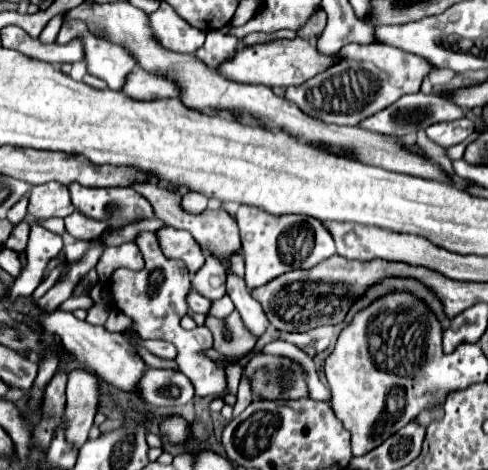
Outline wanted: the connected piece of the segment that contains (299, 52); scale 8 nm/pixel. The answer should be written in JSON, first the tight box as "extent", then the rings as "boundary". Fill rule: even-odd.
{"extent":[219,37,341,87],"boundary":[[[295,37],[295,39],[275,39],[269,43],[261,43],[261,45],[253,45],[253,47],[239,47],[239,53],[233,57],[233,61],[227,61],[227,65],[219,67],[219,71],[239,83],[261,83],[267,87],[289,87],[289,85],[303,85],[305,81],[309,81],[311,77],[327,71],[329,67],[337,65],[341,61],[339,53],[333,55],[325,55],[317,51],[317,45]]]}

